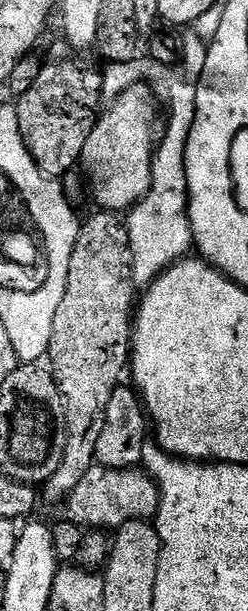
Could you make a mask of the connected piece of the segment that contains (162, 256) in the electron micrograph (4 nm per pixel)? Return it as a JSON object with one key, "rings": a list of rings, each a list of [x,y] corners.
{"rings":[[[189,29],[181,35],[179,65],[156,63],[154,59],[139,55],[131,61],[108,63],[102,70],[104,79],[101,94],[106,100],[117,99],[129,87],[138,83],[151,85],[151,90],[158,100],[169,99],[169,116],[166,119],[164,116],[163,134],[153,153],[149,191],[127,215],[133,258],[133,281],[141,289],[148,288],[149,284],[157,280],[168,267],[180,263],[194,250],[193,230],[189,220],[189,186],[185,158],[191,129],[195,125],[197,85],[207,65],[208,52],[206,40],[200,39],[193,29]]]}

